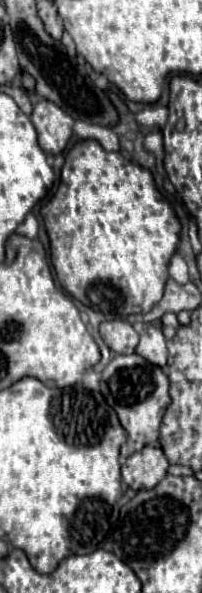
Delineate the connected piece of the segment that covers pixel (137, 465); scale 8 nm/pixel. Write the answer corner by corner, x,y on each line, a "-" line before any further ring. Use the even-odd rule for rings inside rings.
146,446
144,450
132,454
126,464
122,466
122,480
138,490
150,490
154,488
168,470
168,460
158,446

